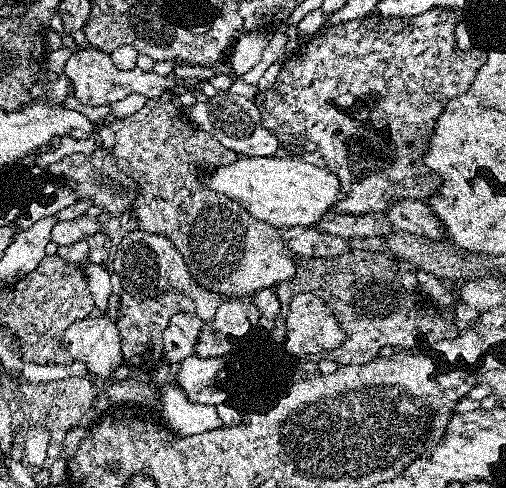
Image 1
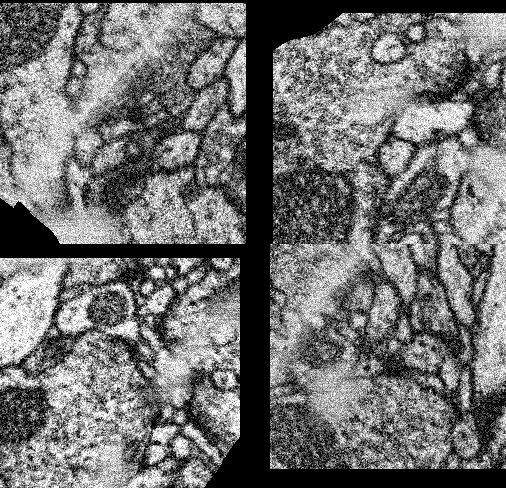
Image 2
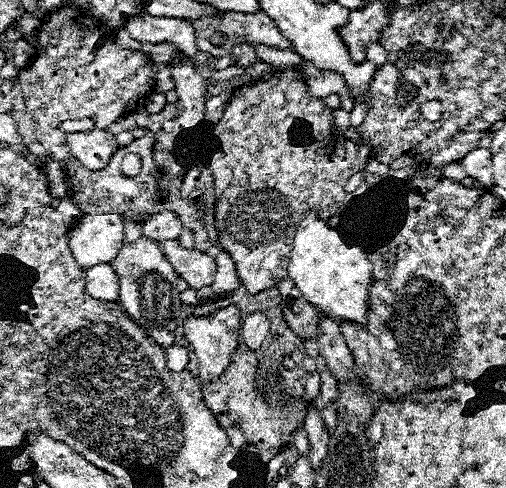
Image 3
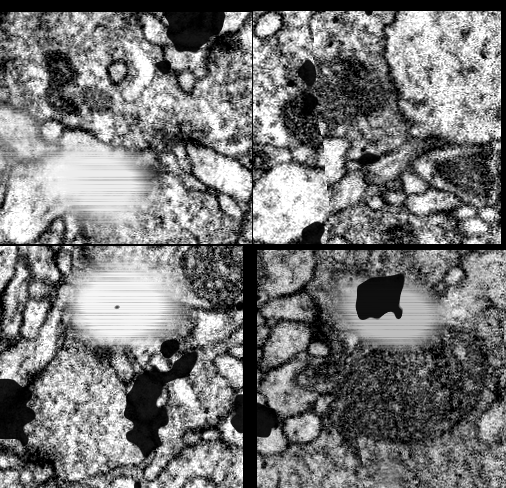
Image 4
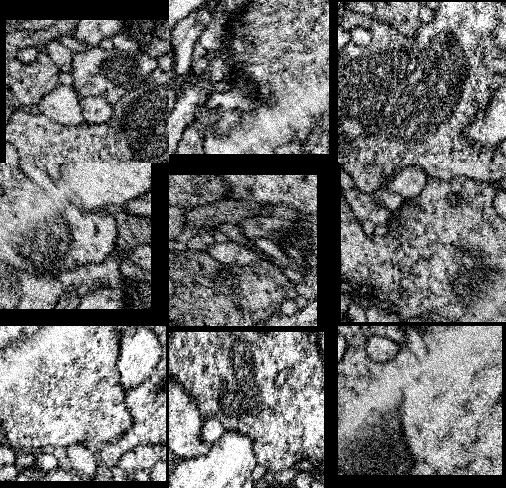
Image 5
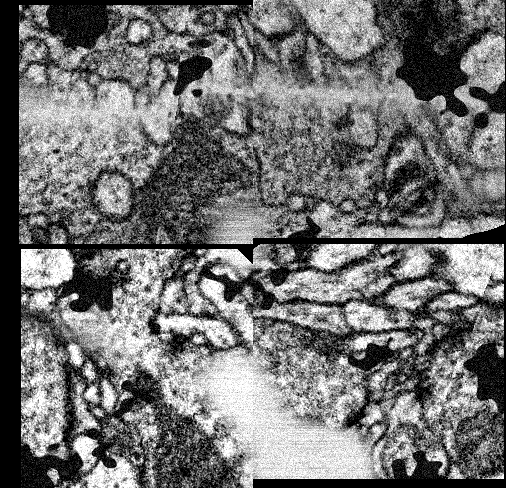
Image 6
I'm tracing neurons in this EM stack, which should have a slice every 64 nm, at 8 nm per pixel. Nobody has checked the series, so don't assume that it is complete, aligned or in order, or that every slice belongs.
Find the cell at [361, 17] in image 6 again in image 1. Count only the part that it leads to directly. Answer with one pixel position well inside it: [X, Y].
[288, 192]

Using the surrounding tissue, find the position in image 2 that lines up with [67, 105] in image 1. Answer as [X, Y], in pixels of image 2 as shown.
[499, 385]

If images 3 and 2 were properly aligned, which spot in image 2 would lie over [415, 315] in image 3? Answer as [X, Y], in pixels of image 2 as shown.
[18, 410]

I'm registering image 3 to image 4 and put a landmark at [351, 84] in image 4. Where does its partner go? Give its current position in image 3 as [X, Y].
[434, 351]

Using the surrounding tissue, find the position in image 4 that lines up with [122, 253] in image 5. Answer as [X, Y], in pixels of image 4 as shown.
[320, 280]

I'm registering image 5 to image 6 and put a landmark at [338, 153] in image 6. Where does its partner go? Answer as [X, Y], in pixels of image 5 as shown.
[236, 283]

